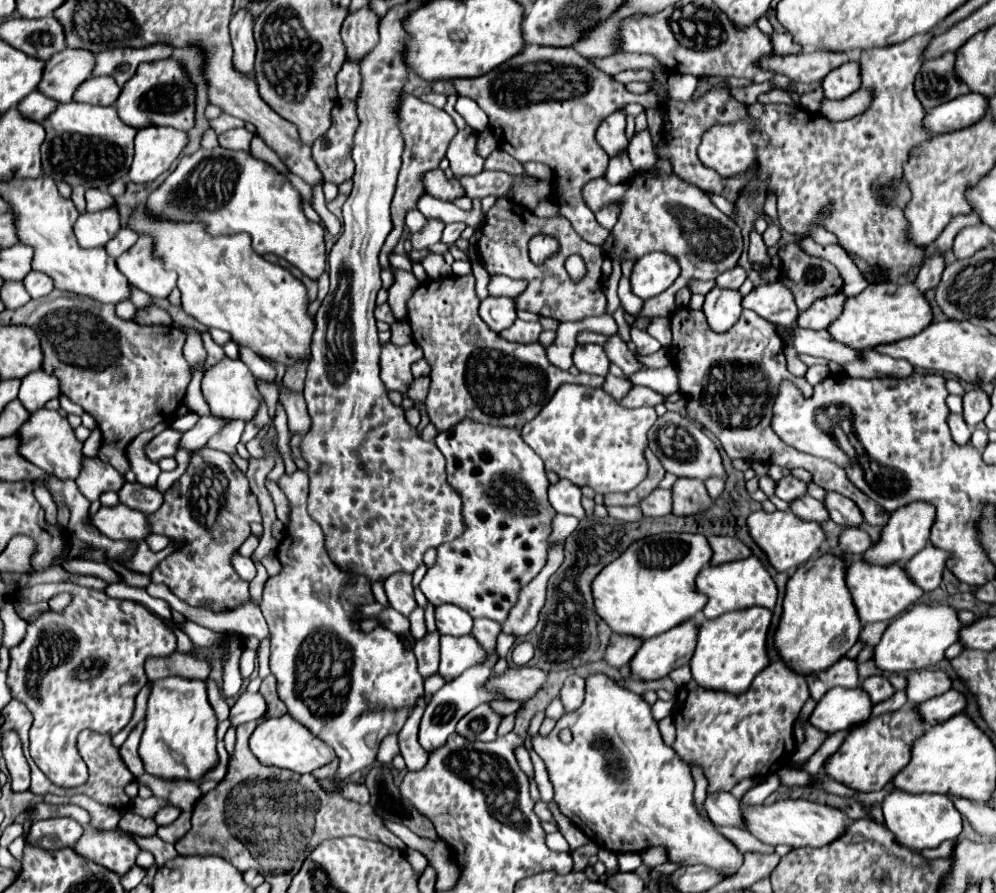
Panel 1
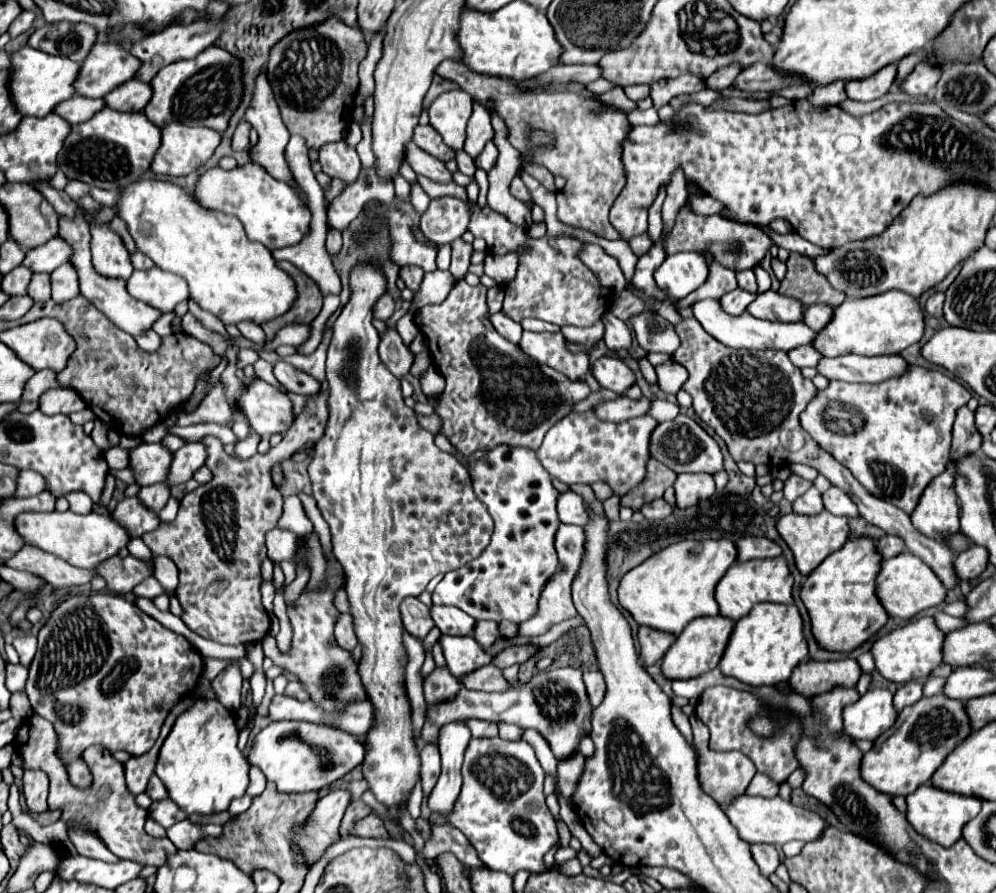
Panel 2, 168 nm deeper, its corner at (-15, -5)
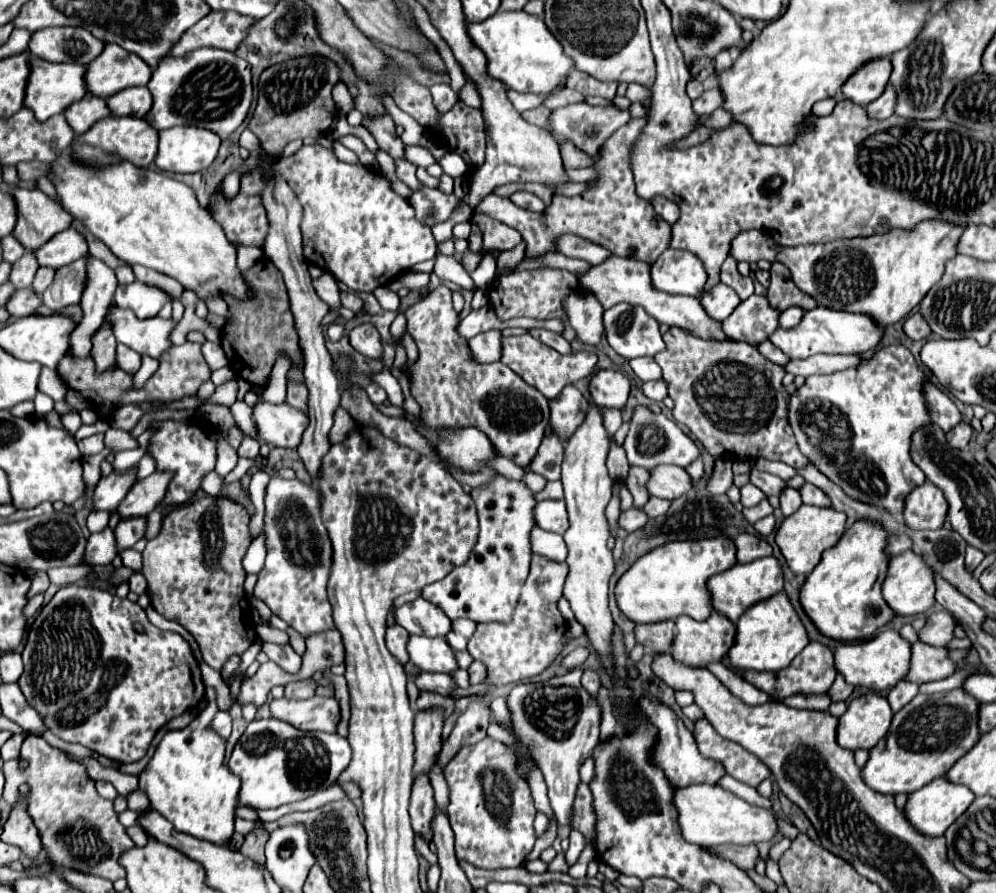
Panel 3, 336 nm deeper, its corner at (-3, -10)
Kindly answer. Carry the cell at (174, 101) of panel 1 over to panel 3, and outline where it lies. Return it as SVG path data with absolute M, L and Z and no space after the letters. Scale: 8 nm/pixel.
M199 48L179 58L163 58L153 70L153 78L147 88L153 94L153 108L145 120L155 130L199 126L215 130L223 140L243 124L253 102L249 62L233 52L217 48Z

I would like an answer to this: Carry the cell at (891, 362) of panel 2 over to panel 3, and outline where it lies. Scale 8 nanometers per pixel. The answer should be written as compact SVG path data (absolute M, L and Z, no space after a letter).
M815 354L805 360L789 360L783 368L793 376L811 376L811 374L831 374L835 370L847 370L861 362L859 356L833 356L833 354Z

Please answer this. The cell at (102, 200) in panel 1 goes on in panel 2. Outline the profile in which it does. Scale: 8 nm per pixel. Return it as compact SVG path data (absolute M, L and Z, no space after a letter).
M116 216L111 222L111 228L121 235L121 239L123 239L125 246L127 247L129 254L133 254L136 250L135 242L131 235L128 232L127 226L125 222Z

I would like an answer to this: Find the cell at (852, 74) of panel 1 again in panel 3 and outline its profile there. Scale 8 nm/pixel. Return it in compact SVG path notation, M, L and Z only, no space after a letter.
M889 58L869 60L843 84L843 94L851 102L859 106L867 106L869 102L873 102L883 94L889 82L889 74L891 74Z

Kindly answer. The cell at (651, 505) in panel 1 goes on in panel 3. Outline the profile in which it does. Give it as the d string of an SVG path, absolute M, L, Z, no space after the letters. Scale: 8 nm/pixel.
M629 508L629 510L621 512L621 516L617 520L619 528L623 528L627 532L635 532L635 530L643 528L645 522L647 522L647 516L641 510L637 510L637 508Z

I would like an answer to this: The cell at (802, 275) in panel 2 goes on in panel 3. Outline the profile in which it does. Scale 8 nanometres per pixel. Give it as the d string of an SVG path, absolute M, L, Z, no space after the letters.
M779 262L771 264L769 274L771 274L771 286L769 286L767 300L769 300L769 304L771 304L773 308L785 310L785 308L789 308L789 306L799 306L799 308L803 308L803 310L811 310L811 308L817 306L817 302L815 302L811 296L803 294L803 292L791 282L791 274L789 274L789 270L787 270L783 264L779 264Z

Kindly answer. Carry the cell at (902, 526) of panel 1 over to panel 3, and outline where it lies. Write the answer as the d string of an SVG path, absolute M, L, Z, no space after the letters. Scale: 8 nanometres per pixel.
M925 482L911 490L905 498L905 524L911 530L937 530L943 526L949 504L943 492Z

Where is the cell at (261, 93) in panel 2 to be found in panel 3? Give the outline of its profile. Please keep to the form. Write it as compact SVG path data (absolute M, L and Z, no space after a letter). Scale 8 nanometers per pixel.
M279 182L279 186L275 186L275 190L267 190L267 194L263 194L263 206L269 216L269 234L265 238L263 252L283 274L283 282L287 286L287 294L289 294L289 302L291 302L291 312L295 318L295 330L299 336L299 348L303 350L303 356L305 356L303 376L305 376L305 384L309 390L307 408L309 408L311 422L309 422L309 428L305 430L303 442L299 444L297 450L299 450L299 456L301 456L309 476L315 480L321 474L323 456L331 448L329 430L333 426L333 414L339 406L339 378L333 368L333 358L325 348L323 328L321 328L321 320L329 312L329 306L317 296L317 292L311 284L311 276L307 274L307 262L303 258L301 230L299 230L303 210L301 210L299 200L295 198L293 190L289 186L283 186L283 182Z

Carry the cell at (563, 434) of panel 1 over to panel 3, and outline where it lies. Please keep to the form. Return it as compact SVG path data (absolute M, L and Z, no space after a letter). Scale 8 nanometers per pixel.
M553 434L543 438L543 446L539 446L537 456L531 462L531 470L545 476L548 481L559 480L561 474L561 460L563 460L565 442L559 442Z

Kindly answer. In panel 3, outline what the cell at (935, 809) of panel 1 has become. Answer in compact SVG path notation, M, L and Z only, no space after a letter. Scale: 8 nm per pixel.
M937 778L935 782L923 786L923 790L917 790L915 794L909 796L909 802L905 806L905 816L919 832L927 836L943 836L943 830L947 830L947 826L951 826L969 808L973 800L975 794L967 786L947 782L947 778Z

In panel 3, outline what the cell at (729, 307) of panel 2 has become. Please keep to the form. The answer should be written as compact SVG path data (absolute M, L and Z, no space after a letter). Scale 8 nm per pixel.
M719 282L717 286L713 286L713 288L705 290L705 292L701 292L701 294L699 294L699 302L701 302L701 306L705 308L705 312L707 312L713 320L723 322L723 320L737 308L737 304L739 304L741 300L739 300L739 296L735 294L735 290L731 290L729 286L725 286L725 284Z

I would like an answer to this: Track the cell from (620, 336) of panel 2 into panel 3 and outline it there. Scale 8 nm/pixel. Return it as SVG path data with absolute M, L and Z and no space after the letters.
M575 292L565 296L563 310L581 342L591 346L599 344L603 338L603 306L599 306L591 294Z

